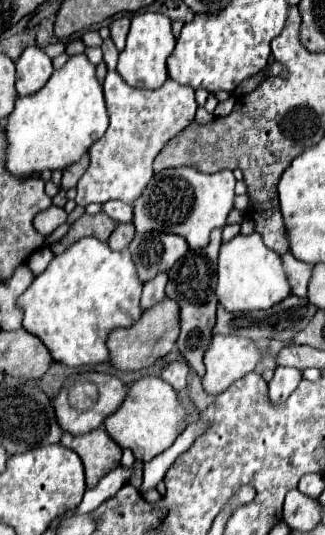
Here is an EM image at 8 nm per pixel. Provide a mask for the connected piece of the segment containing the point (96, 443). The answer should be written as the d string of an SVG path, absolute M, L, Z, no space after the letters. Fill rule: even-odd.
M95 429L85 435L63 433L61 445L73 449L81 457L85 465L87 487L93 487L105 473L115 469L121 459L121 447L109 437L105 429Z

